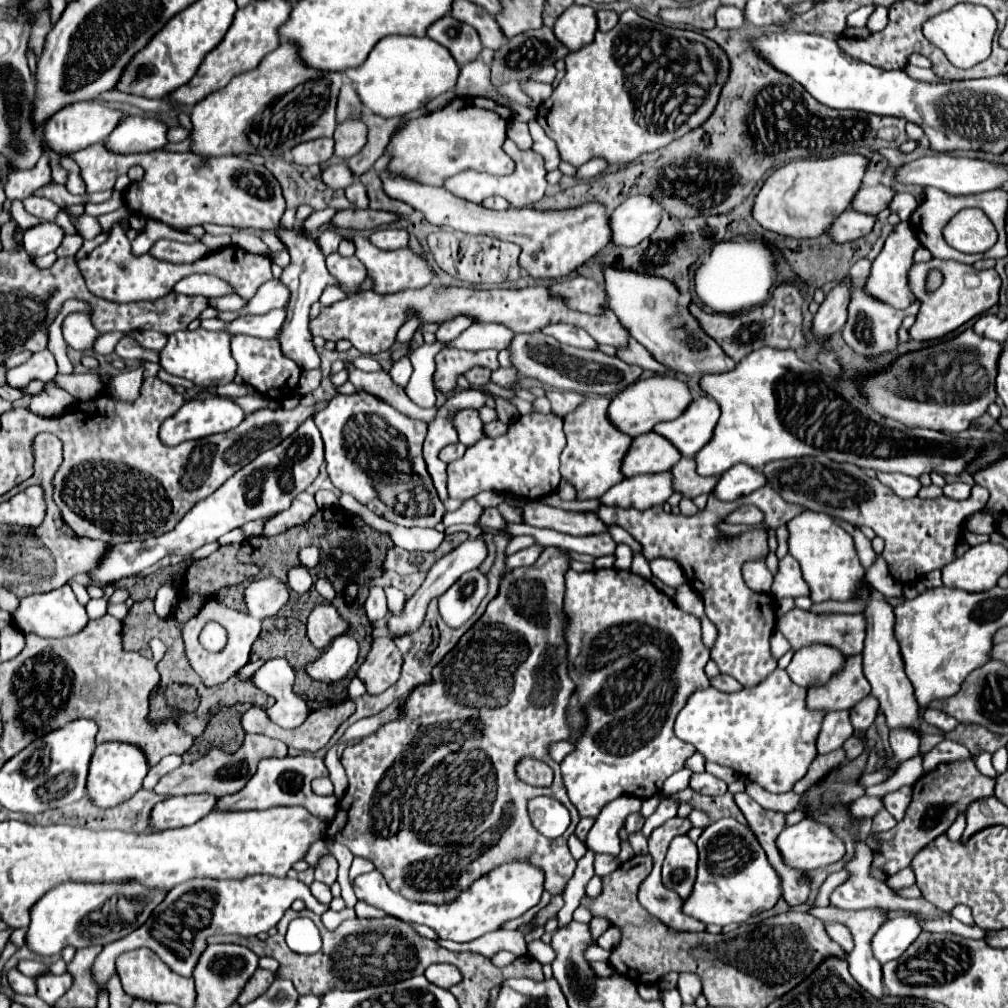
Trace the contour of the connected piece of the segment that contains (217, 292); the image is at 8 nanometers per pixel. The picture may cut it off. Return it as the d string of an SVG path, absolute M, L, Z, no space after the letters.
M197 274L197 276L183 278L175 284L173 290L179 292L179 294L187 294L187 296L207 296L207 298L227 296L227 294L235 292L235 288L229 286L229 282L223 282L221 278L207 276L207 274Z

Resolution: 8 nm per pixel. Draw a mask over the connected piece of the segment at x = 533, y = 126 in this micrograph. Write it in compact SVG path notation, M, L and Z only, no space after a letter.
M529 120L529 132L533 136L533 150L539 152L545 158L545 166L547 170L555 170L561 164L561 156L559 150L555 148L555 142L543 132L543 128L539 126L537 120Z

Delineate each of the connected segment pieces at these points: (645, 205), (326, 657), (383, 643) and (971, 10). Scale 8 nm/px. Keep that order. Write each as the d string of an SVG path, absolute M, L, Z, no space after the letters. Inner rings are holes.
M631 196L609 214L611 244L637 246L641 240L653 234L659 224L661 206L649 196Z
M341 634L331 642L331 646L323 652L317 662L307 666L307 674L321 682L337 682L349 674L351 666L357 660L357 652L357 642L353 642L349 634Z
M373 638L371 650L365 662L359 666L357 674L361 674L359 678L365 684L367 692L379 694L397 682L401 664L401 652L397 650L391 638Z
M957 4L953 8L949 8L947 12L941 12L937 16L933 16L931 20L927 20L923 24L923 34L935 44L939 46L943 52L947 52L947 58L959 66L959 68L971 68L975 62L983 60L983 51L991 51L993 36L997 30L997 22L991 14L991 10L987 10L985 6L979 4Z

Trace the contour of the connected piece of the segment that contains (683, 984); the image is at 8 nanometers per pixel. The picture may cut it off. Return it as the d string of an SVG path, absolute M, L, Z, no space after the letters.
M681 972L679 974L679 984L677 984L683 1004L693 1004L695 998L701 994L701 978L695 972Z

